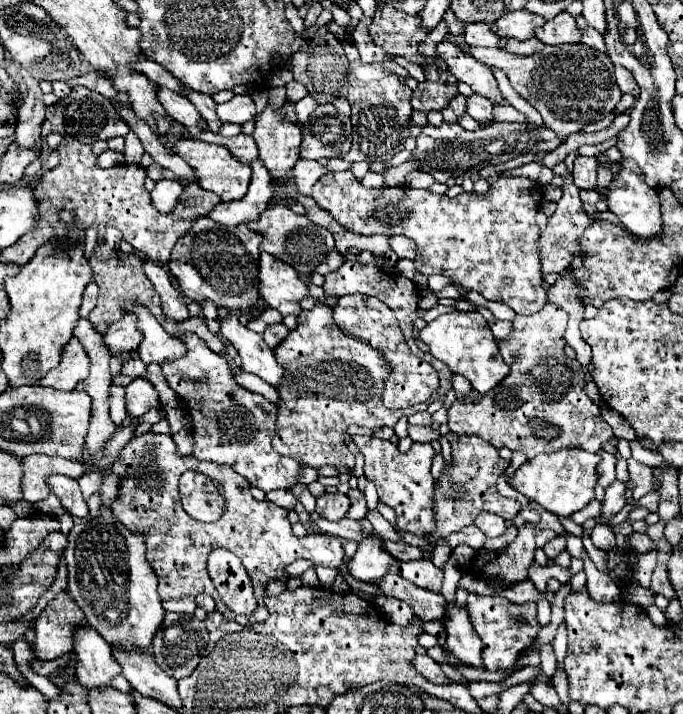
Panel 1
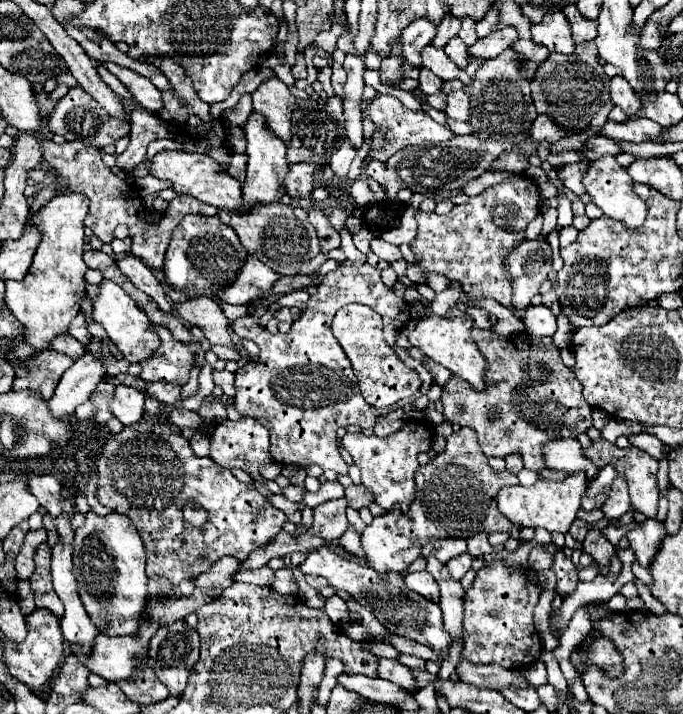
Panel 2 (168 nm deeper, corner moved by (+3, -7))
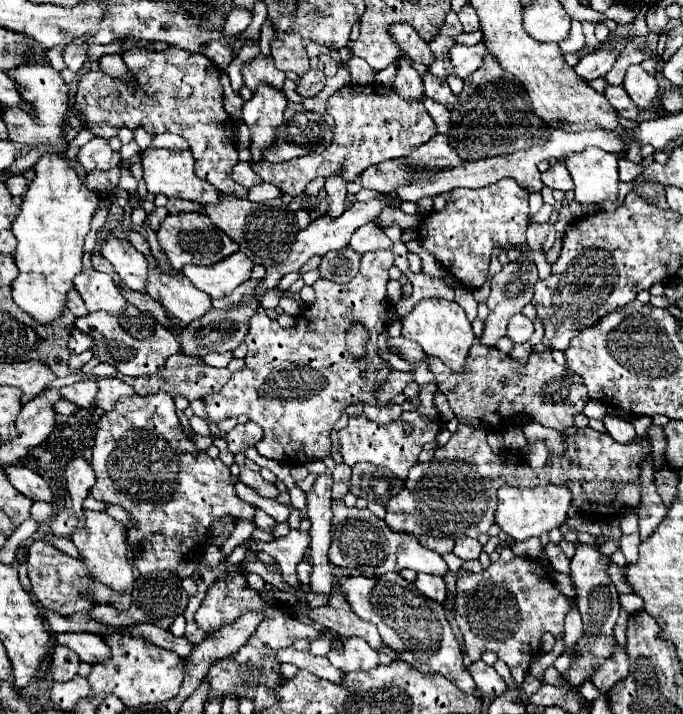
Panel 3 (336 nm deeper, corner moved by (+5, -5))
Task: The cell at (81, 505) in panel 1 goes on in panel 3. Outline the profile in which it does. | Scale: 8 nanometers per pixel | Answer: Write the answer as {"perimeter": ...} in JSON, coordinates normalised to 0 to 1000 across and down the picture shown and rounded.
{"perimeter":[[[12,653],[9,669],[26,689],[32,689],[35,695],[41,695],[47,700],[64,700],[64,703],[79,700],[79,692],[76,692],[70,675],[38,653]]]}

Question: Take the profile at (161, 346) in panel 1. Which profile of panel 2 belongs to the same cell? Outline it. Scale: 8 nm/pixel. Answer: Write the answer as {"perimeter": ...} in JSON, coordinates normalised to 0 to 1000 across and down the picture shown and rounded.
{"perimeter":[[[149,392],[143,401],[146,401],[143,415],[135,423],[135,443],[138,443],[138,448],[155,462],[158,473],[170,482],[170,487],[176,490],[176,496],[187,507],[208,507],[208,504],[214,504],[220,490],[231,490],[231,482],[234,482],[234,476],[225,468],[225,462],[220,462],[217,443],[196,426],[196,420],[170,395]]]}

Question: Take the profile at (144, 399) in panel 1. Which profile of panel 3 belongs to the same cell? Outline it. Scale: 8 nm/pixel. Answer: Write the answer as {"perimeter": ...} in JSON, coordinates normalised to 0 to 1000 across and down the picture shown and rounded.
{"perimeter":[[[164,529],[164,532],[143,532],[143,541],[146,541],[146,546],[141,552],[141,569],[152,571],[155,577],[167,574],[170,563],[176,557],[199,552],[190,538],[179,535],[179,532],[170,532],[170,529]]]}

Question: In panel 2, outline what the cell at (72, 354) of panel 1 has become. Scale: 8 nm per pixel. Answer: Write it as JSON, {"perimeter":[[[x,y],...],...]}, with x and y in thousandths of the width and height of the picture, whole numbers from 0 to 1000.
{"perimeter":[[[64,490],[53,496],[47,504],[38,504],[38,513],[29,515],[29,510],[20,510],[20,546],[53,546],[64,560],[73,560],[79,552],[79,543],[91,524],[102,515],[105,504],[100,499],[91,499],[79,490]]]}

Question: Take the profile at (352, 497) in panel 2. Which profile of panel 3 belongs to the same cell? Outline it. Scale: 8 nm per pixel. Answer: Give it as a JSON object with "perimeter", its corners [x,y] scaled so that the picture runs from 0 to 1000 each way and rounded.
{"perimeter":[[[545,650],[518,653],[515,669],[512,669],[512,689],[539,703],[565,709],[568,700],[577,692],[583,692],[583,686],[592,683],[592,675],[583,672],[574,661],[571,661],[571,667],[562,667],[562,664],[556,667],[556,661],[571,661],[571,658],[559,658]]]}

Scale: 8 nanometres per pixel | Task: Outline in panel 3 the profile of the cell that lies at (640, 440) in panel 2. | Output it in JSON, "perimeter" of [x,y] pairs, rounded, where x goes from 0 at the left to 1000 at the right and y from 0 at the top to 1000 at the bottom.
{"perimeter":[[[893,580],[881,591],[884,591],[890,608],[899,611],[908,622],[925,622],[931,616],[931,605],[928,605],[928,597],[922,591],[914,591],[914,588],[899,585]]]}

